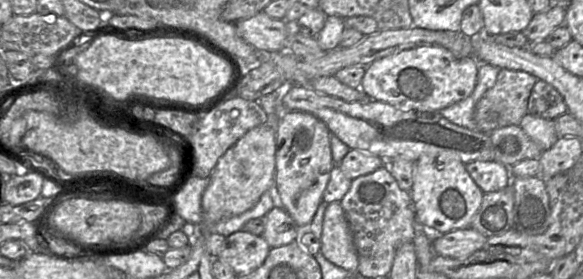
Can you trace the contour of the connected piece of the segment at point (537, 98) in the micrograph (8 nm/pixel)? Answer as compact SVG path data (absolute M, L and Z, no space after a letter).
M538 79L528 100L528 114L554 120L567 112L562 95L552 85Z

